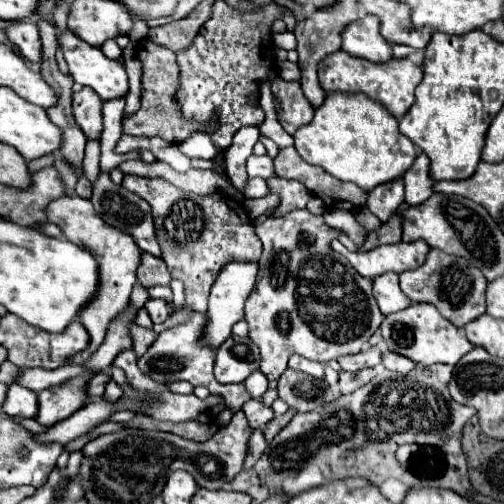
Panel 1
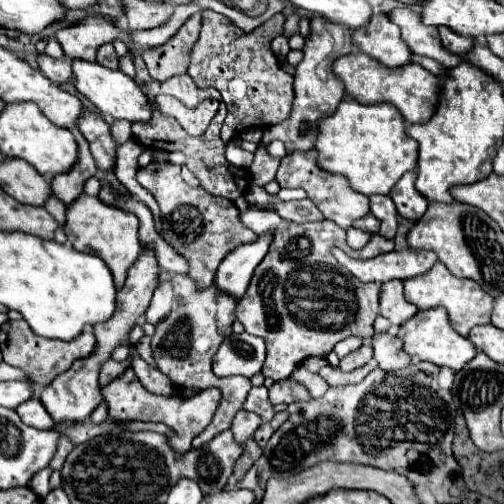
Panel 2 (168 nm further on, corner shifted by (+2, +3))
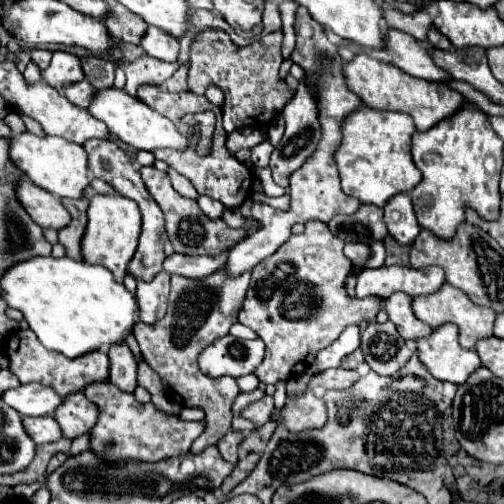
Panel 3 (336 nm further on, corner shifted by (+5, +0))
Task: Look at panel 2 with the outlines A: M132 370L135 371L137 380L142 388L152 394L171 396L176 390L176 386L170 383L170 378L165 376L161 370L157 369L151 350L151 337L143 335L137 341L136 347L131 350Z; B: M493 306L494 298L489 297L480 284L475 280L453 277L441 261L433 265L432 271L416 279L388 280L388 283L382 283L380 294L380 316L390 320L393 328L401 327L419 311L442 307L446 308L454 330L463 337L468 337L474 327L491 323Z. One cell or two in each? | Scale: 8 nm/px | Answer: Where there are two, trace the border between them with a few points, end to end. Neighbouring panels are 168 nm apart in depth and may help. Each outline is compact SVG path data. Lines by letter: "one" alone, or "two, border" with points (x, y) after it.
A: two, border (134, 348), (135, 352), (145, 362), (156, 369)
B: two, border (403, 281), (404, 297), (419, 310)

